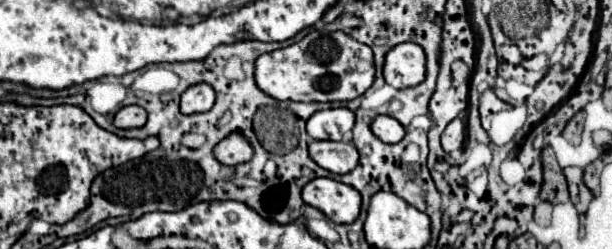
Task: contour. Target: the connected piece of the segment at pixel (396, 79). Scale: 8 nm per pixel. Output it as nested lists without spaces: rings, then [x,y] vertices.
[[[399,43],[385,55],[385,83],[395,89],[415,87],[425,79],[425,53],[417,43]]]

